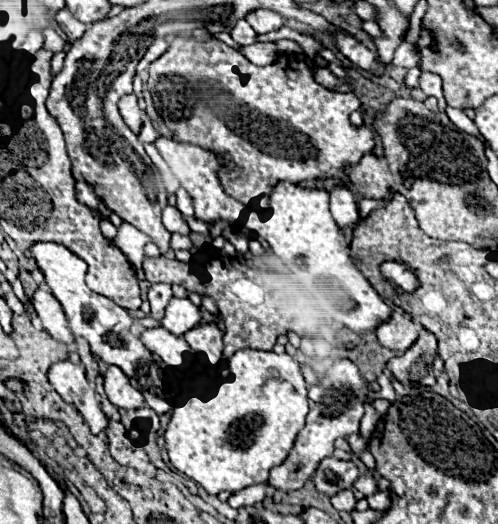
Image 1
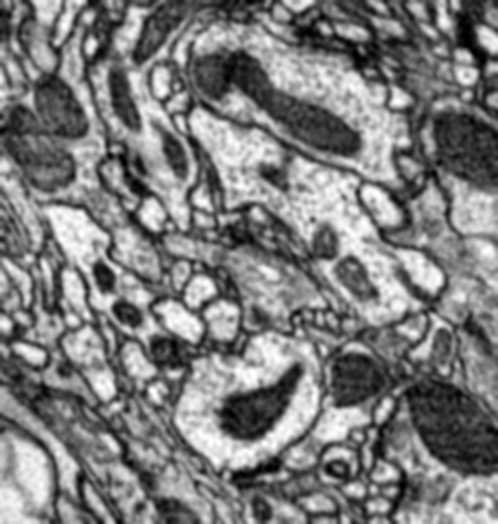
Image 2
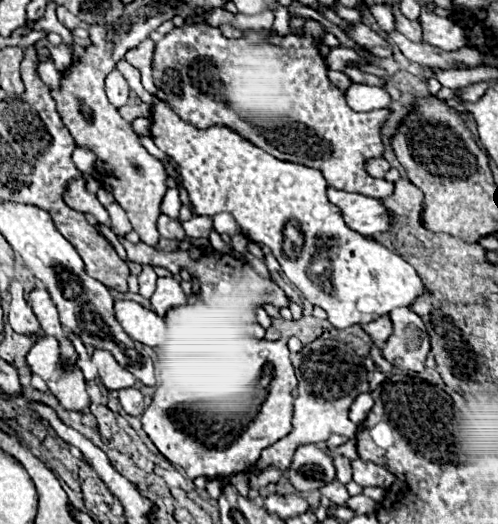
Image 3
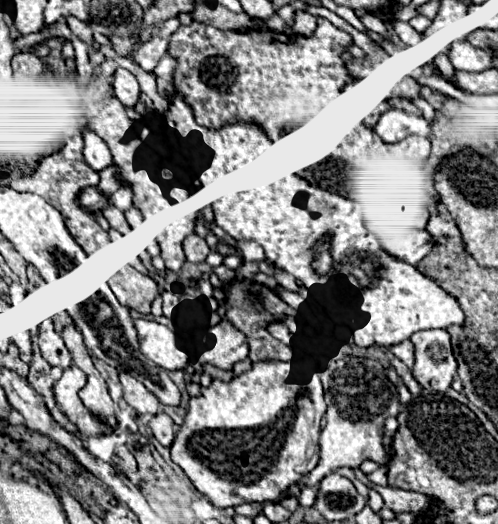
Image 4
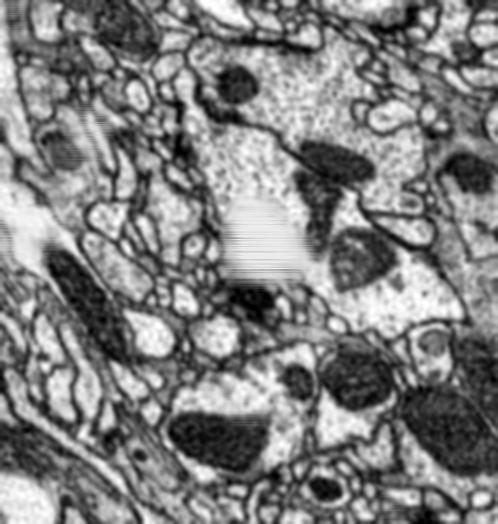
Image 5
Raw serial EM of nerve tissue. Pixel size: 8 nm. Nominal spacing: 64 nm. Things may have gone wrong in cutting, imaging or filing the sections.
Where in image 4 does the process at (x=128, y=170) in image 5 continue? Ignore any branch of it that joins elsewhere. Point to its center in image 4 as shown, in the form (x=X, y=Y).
(x=111, y=181)

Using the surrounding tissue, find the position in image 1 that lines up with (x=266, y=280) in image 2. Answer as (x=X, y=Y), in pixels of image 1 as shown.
(x=245, y=297)

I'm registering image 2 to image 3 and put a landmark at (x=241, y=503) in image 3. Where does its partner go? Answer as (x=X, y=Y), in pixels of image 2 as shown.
(x=262, y=497)

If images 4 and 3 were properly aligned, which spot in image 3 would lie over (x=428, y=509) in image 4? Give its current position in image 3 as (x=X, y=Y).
(x=401, y=486)

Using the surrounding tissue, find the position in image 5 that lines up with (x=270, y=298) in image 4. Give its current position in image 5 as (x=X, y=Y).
(x=266, y=292)

